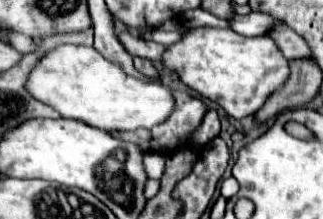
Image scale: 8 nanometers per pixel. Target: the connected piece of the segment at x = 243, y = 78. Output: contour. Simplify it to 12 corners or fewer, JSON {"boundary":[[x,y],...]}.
{"boundary":[[188,29],[160,63],[230,117],[290,75],[266,35]]}

